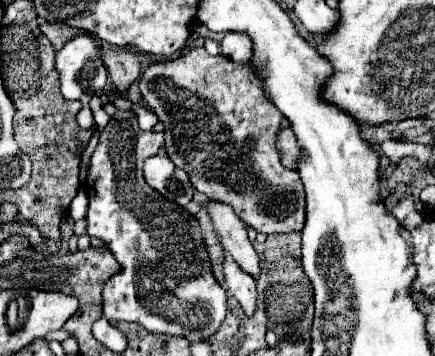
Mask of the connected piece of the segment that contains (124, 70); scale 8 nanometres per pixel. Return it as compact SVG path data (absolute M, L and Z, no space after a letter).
M88 33L88 35L96 41L100 53L102 53L104 67L106 67L108 75L112 77L114 85L118 87L118 91L124 91L132 81L136 81L140 77L140 61L136 55L132 55L124 49L108 47L96 35L92 35L92 33Z

